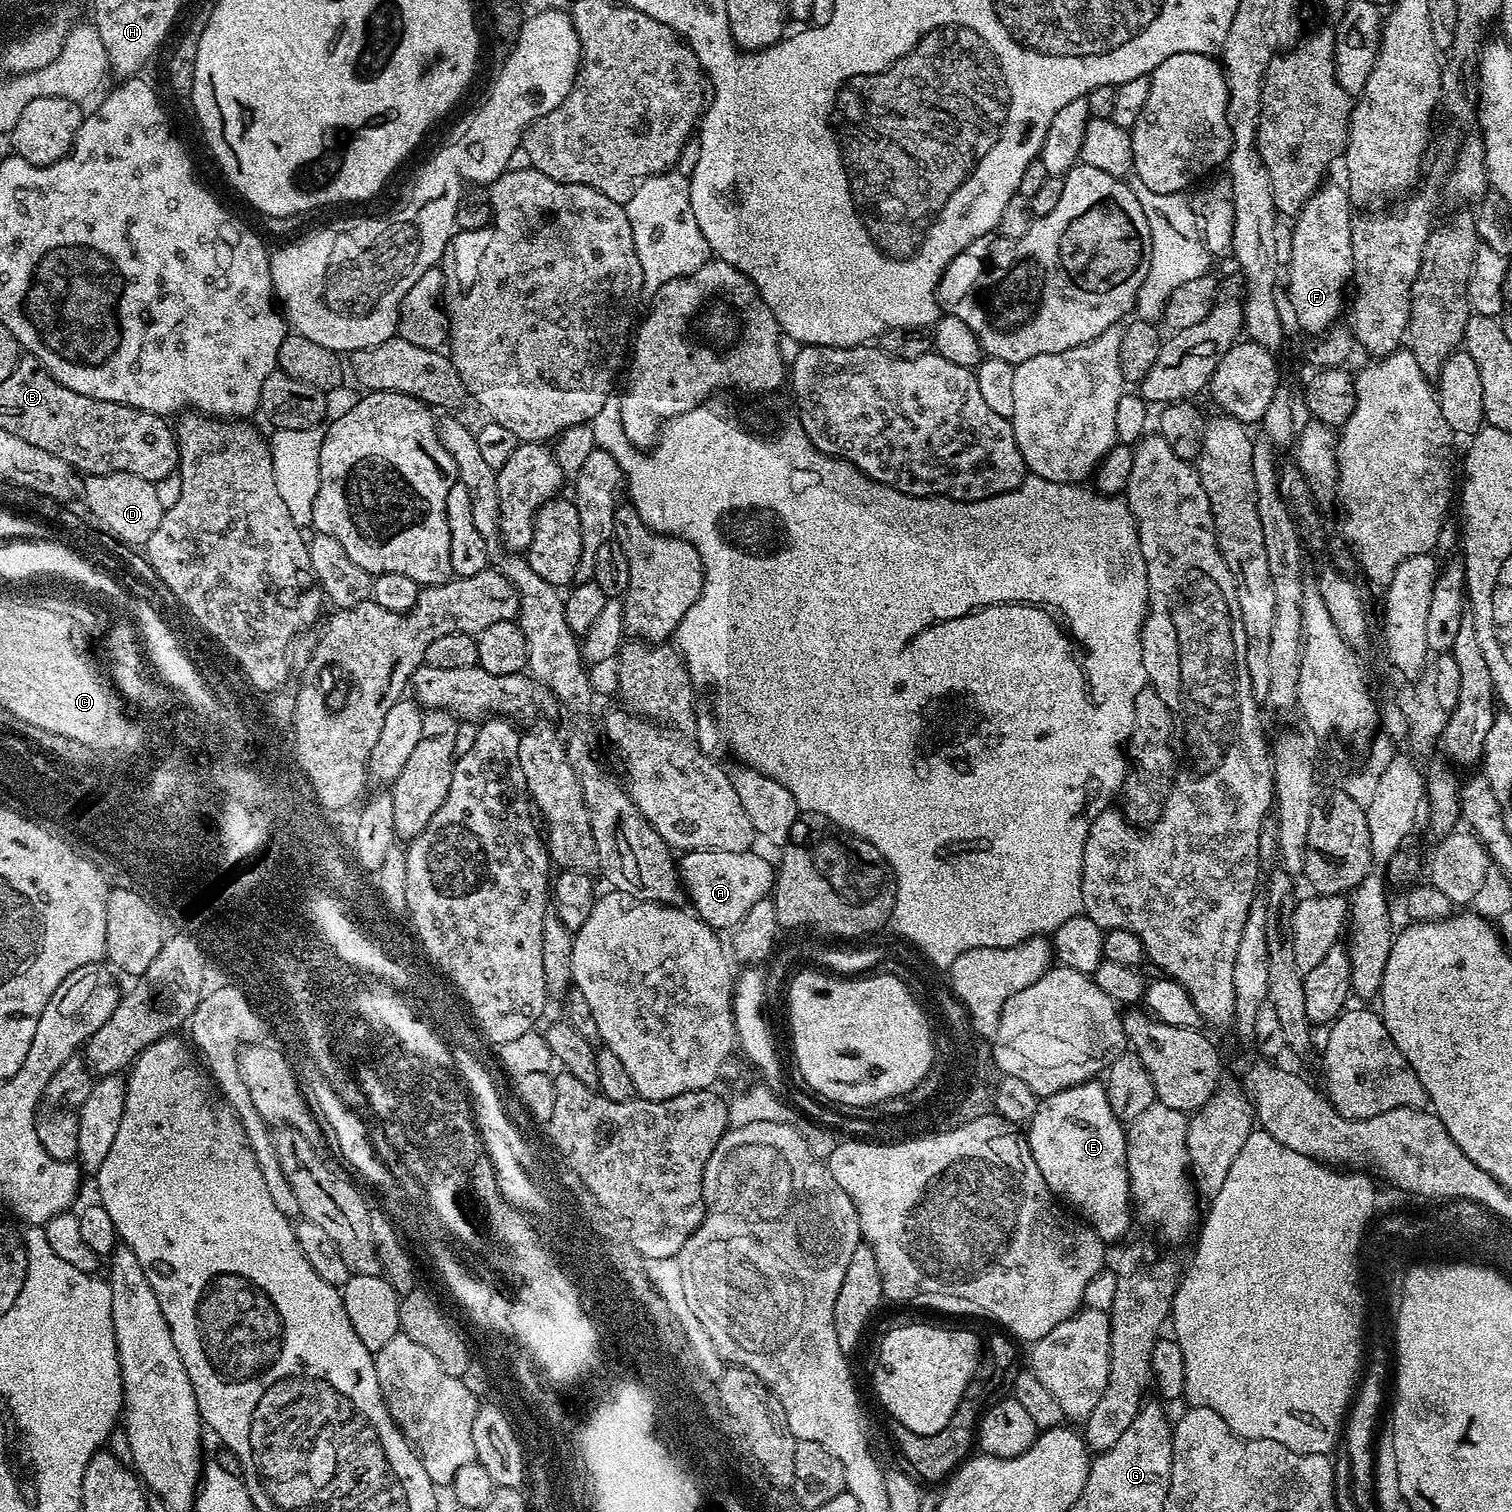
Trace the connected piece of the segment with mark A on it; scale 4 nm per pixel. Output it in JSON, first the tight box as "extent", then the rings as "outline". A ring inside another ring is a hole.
{"extent":[678,850,777,930],"outline":[[[688,850],[681,856],[684,857],[679,857],[678,871],[680,882],[684,885],[684,891],[690,904],[692,900],[691,911],[717,930],[735,929],[736,925],[742,922],[742,918],[746,918],[750,906],[769,899],[776,882],[777,869],[774,867],[773,861],[771,864],[766,857],[759,856],[756,850],[747,852],[694,852]]]}

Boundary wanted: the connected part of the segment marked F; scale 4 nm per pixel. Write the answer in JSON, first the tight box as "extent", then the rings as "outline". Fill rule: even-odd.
{"extent":[1286,182,1352,334],"outline":[[[1325,182],[1320,189],[1304,203],[1295,217],[1296,225],[1292,228],[1292,253],[1286,256],[1286,272],[1288,268],[1288,300],[1292,303],[1292,312],[1296,315],[1296,324],[1304,332],[1323,334],[1337,323],[1340,311],[1346,308],[1346,293],[1352,278],[1352,200],[1349,189],[1343,183]]]}

